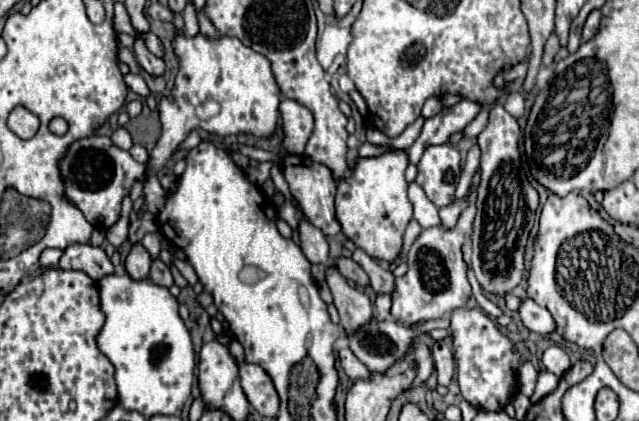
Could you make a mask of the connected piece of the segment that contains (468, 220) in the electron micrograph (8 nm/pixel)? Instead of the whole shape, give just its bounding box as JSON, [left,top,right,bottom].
[391,173,479,323]

